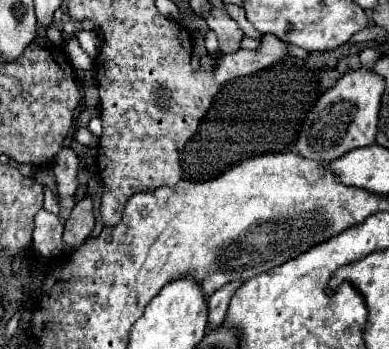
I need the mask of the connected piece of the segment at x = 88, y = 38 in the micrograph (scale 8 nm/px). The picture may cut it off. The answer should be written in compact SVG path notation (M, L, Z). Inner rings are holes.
M79 31L77 33L77 39L79 39L79 45L85 53L89 53L91 57L95 57L99 53L99 47L101 47L101 37L97 31Z

